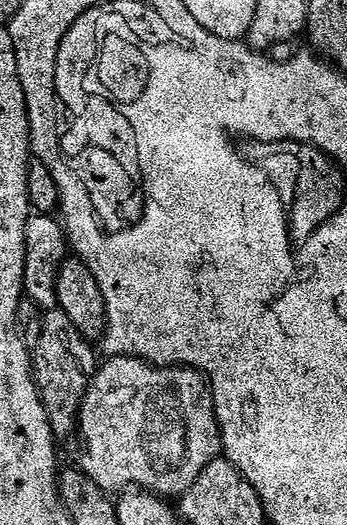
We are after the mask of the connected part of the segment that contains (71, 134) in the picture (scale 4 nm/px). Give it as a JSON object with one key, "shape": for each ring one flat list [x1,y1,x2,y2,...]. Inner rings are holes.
{"shape":[[56,59,56,91,60,104,71,113,73,119,71,127,64,132,61,137,61,150,68,158,80,158,89,149,105,149,111,155,122,160,126,172,130,175,140,170,138,155,141,146,136,138,137,125,133,125,133,113,125,109,125,101,109,101,109,105,101,105,101,101,81,101,77,97,77,89,85,89,85,85,77,85,77,81,89,81,89,77,81,77,73,65,69,69,61,69,61,59]]}

